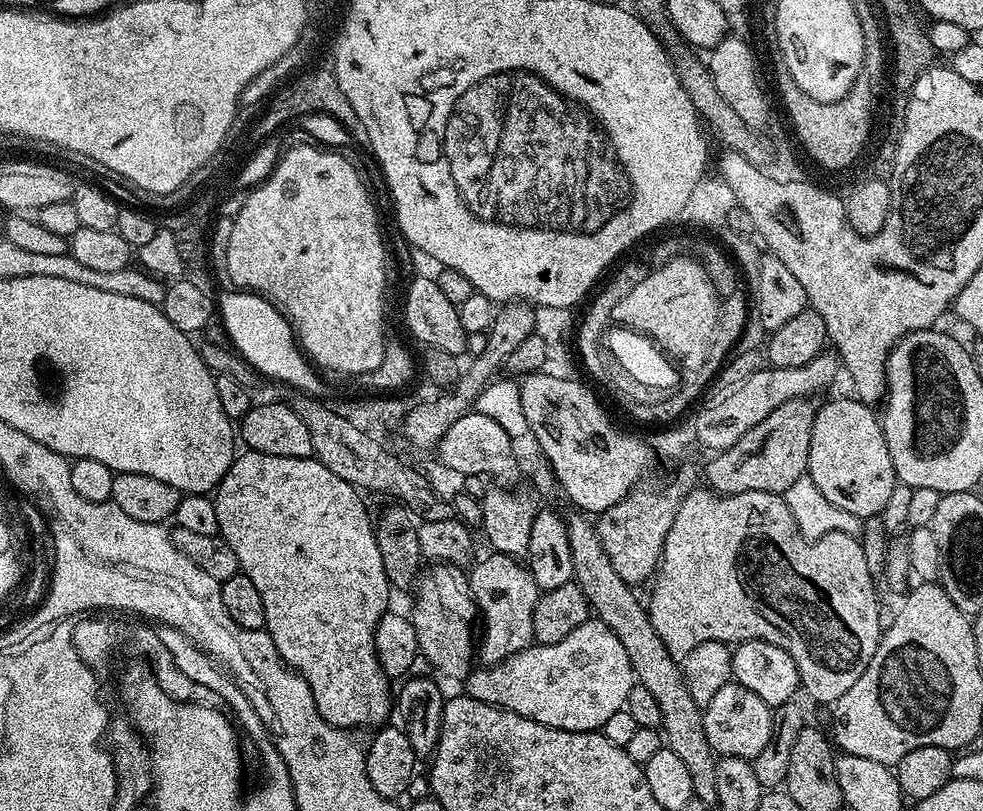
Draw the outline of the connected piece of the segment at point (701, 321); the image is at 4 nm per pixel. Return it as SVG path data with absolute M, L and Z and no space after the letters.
M681 254L665 259L661 268L653 267L648 276L614 306L616 320L624 320L624 324L636 324L636 328L644 328L644 332L652 332L668 352L676 352L684 364L700 364L704 360L704 352L708 352L708 336L712 336L712 324L716 324L716 288L710 282L710 274L704 269L699 259Z

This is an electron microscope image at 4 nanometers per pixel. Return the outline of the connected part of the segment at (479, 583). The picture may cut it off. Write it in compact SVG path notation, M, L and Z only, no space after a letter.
M501 552L487 555L471 565L472 573L467 573L466 587L482 620L484 616L484 637L481 635L478 640L478 660L481 665L491 666L501 664L533 643L534 606L542 593L517 557Z

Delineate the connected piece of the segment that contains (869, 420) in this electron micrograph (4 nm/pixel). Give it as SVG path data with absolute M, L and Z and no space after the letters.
M832 400L829 404L821 403L816 409L814 430L810 434L810 454L808 455L808 471L806 475L826 494L826 499L834 502L841 510L850 510L850 514L867 518L879 517L889 501L890 492L898 483L894 462L890 458L890 450L886 446L884 426L879 415L876 416L871 407L860 400Z

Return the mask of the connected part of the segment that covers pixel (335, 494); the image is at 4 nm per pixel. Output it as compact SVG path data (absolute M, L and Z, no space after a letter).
M251 450L237 455L233 460L230 470L220 480L220 487L215 489L214 499L218 510L218 526L220 527L221 538L234 550L234 554L240 563L240 572L258 589L258 594L262 597L262 607L266 610L266 622L264 628L274 638L274 646L278 654L288 667L304 679L310 686L314 694L314 702L318 706L318 714L326 718L333 728L343 728L345 730L357 730L364 728L367 724L380 726L394 708L394 696L388 693L390 678L382 670L378 662L378 654L374 646L374 634L376 627L384 613L389 611L388 592L390 585L386 578L386 570L382 570L382 553L376 541L376 529L374 520L368 517L368 508L364 505L365 497L351 484L347 484L338 474L330 474L326 466L322 466L316 458L278 458L274 454L262 454Z

